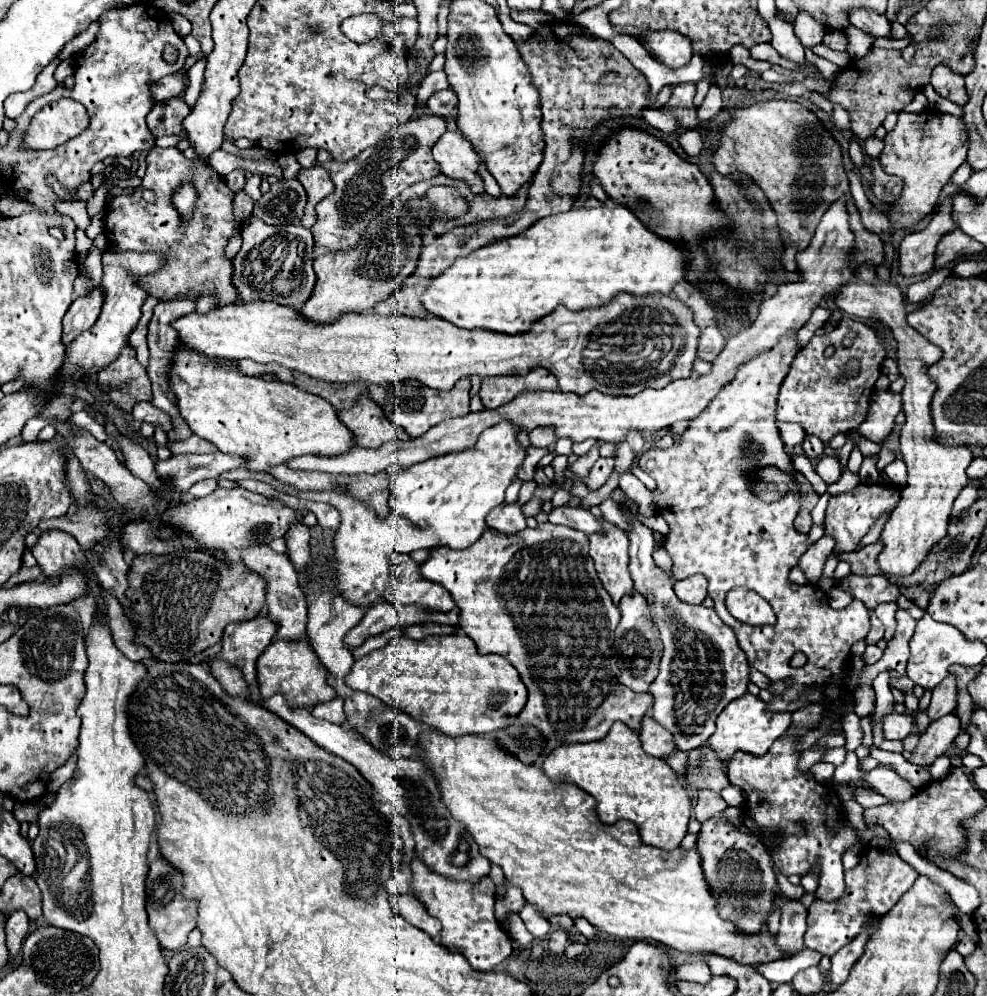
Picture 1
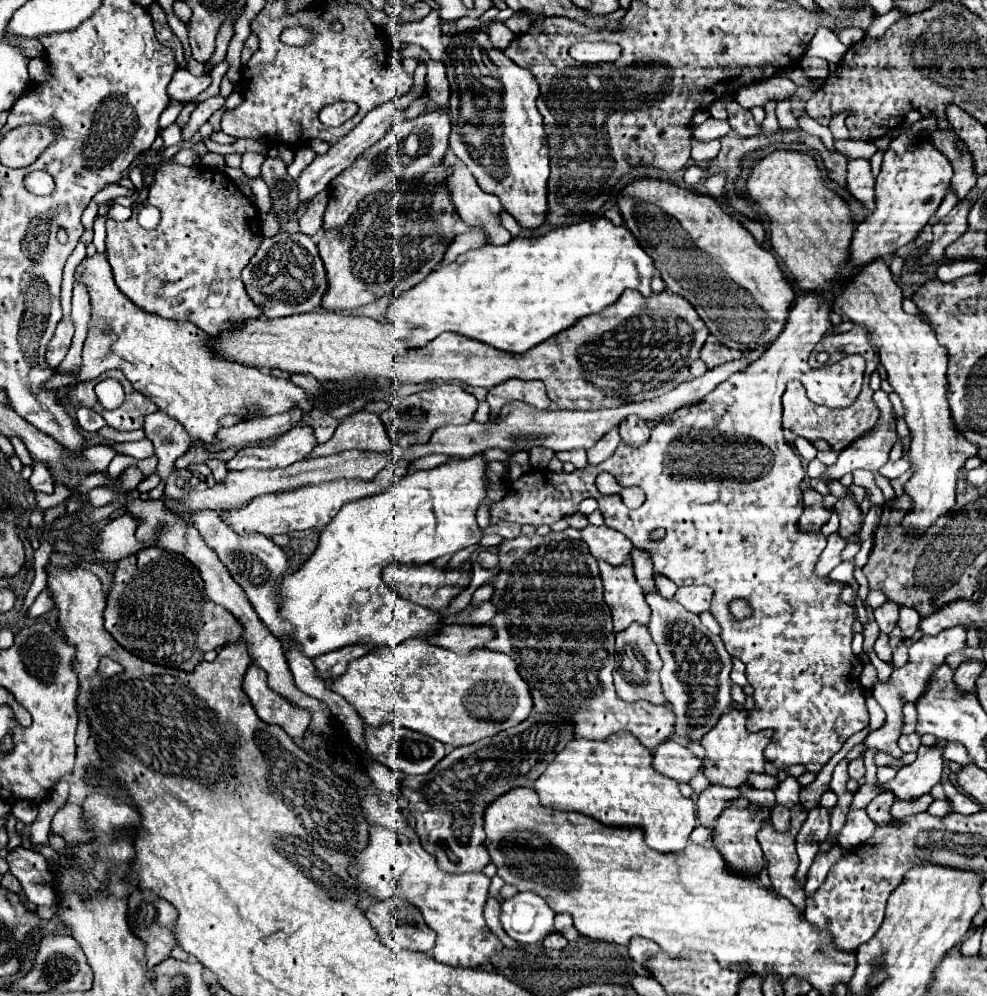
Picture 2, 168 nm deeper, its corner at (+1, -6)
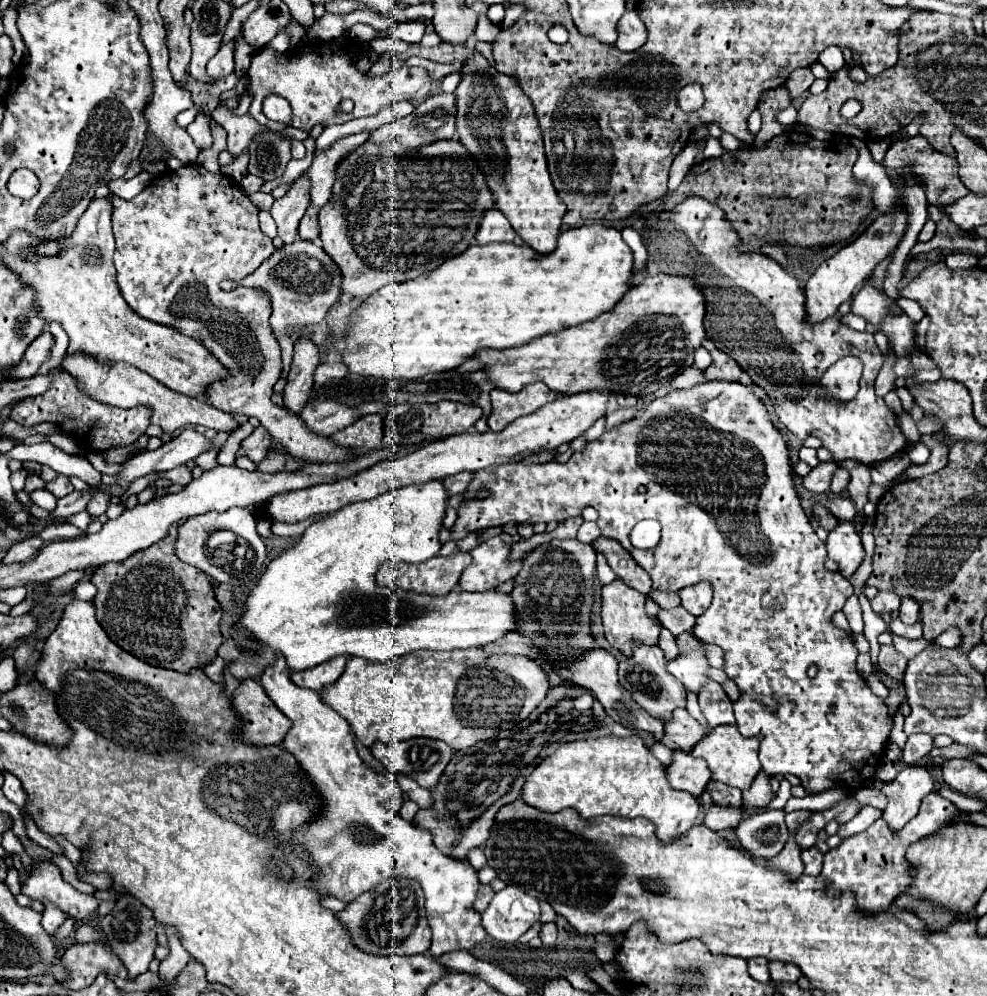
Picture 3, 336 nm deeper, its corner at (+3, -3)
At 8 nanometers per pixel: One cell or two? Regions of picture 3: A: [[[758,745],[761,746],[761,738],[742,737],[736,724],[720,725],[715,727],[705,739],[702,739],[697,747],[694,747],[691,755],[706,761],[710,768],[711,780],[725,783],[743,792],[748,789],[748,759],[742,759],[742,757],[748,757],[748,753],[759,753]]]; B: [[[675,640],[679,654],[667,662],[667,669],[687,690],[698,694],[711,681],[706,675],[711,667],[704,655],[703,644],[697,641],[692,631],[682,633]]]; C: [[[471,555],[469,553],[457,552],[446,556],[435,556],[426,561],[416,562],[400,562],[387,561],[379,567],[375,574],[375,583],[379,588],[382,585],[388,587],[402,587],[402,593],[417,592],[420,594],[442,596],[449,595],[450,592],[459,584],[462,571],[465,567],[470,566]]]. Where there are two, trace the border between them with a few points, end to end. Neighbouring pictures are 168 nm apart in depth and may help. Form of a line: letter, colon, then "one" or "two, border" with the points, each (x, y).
A: one
B: one
C: one

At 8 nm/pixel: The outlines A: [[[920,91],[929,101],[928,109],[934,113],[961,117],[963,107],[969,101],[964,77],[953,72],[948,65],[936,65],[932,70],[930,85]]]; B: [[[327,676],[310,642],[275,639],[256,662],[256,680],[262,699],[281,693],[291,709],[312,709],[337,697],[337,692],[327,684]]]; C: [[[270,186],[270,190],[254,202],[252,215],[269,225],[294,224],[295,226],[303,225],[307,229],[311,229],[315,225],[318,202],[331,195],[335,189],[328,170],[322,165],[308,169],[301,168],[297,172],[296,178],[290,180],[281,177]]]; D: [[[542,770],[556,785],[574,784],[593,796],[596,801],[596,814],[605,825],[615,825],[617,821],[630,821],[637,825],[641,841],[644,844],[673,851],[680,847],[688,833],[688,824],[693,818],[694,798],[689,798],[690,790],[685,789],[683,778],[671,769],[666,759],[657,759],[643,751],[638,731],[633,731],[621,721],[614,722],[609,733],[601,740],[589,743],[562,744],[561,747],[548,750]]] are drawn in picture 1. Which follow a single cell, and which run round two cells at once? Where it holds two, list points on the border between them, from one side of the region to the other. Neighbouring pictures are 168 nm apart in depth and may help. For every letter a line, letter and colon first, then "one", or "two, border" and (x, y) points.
A: two, border (930, 84), (941, 96), (962, 107)
B: one
C: two, border (296, 177), (307, 196), (300, 219), (301, 224)
D: one

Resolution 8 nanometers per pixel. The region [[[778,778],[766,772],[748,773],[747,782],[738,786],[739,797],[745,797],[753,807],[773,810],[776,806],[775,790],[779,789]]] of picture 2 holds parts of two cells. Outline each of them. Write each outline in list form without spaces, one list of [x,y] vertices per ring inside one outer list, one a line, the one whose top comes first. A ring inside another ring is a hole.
[[[751,772],[747,775],[747,784],[759,790],[775,791],[776,789],[779,789],[780,782],[778,782],[776,776],[766,774],[766,772],[762,772],[761,774]]]
[[[745,782],[744,784],[738,786],[739,797],[745,797],[749,800],[753,807],[759,807],[764,809],[773,810],[776,806],[775,791],[774,790],[759,790],[750,786]]]

